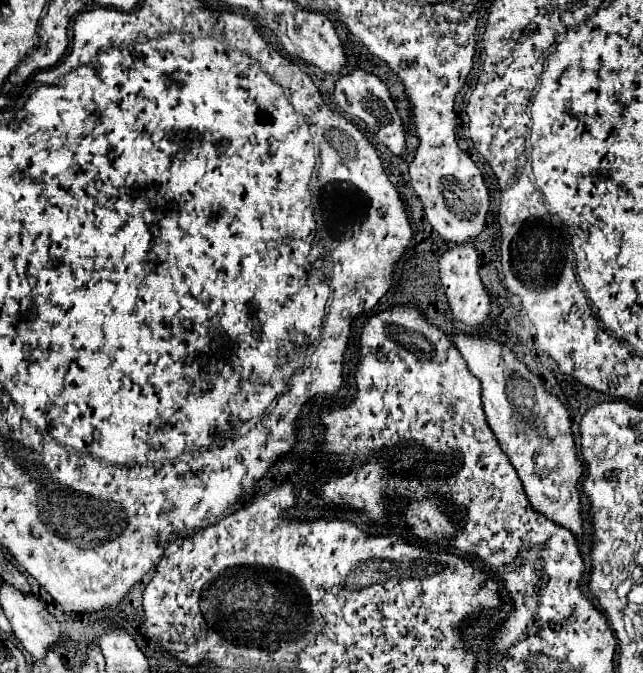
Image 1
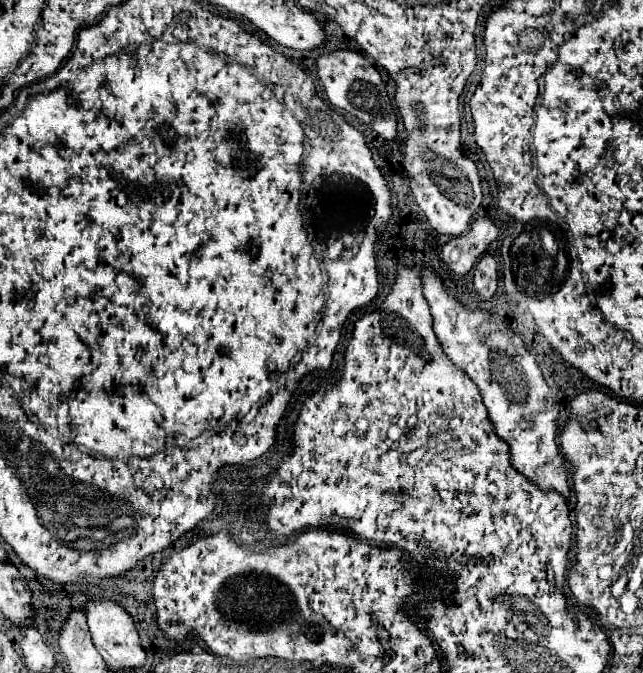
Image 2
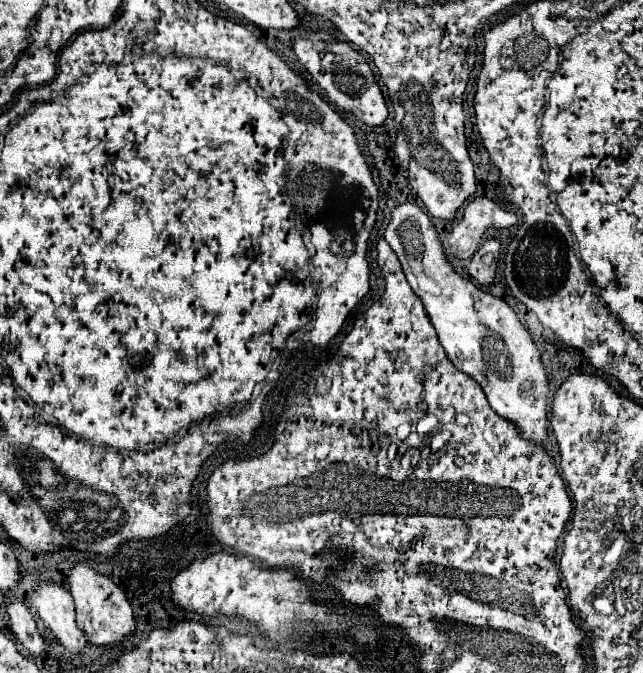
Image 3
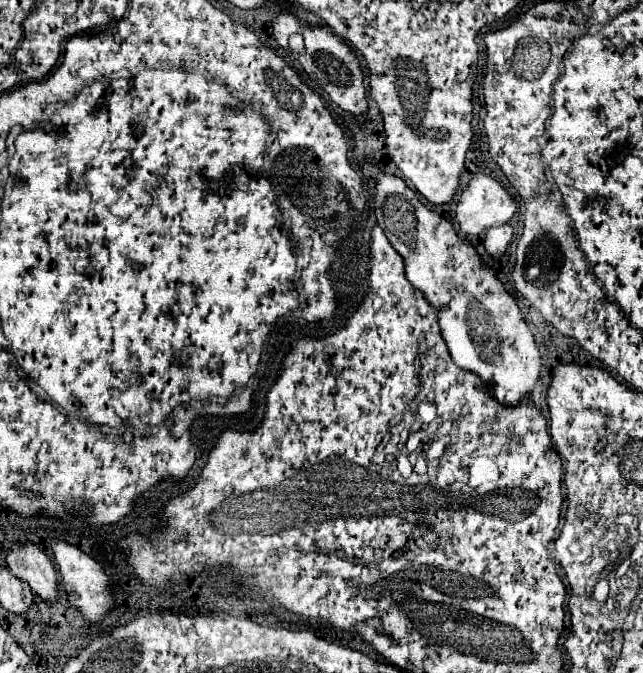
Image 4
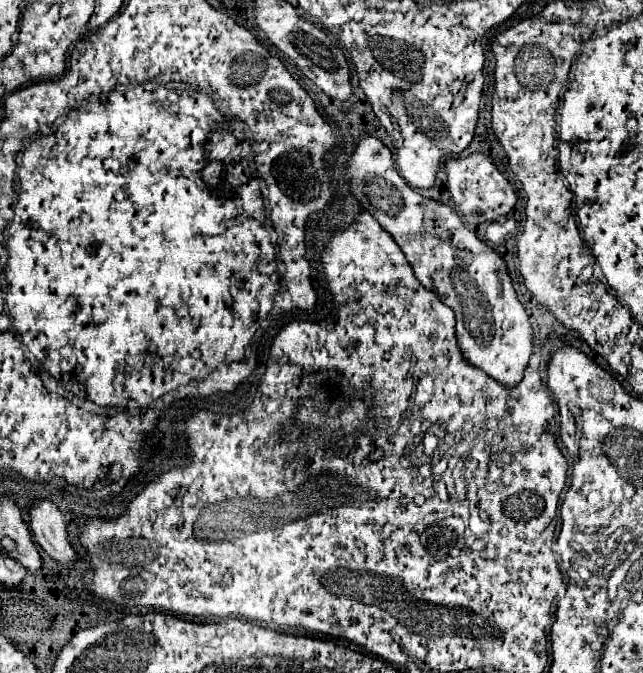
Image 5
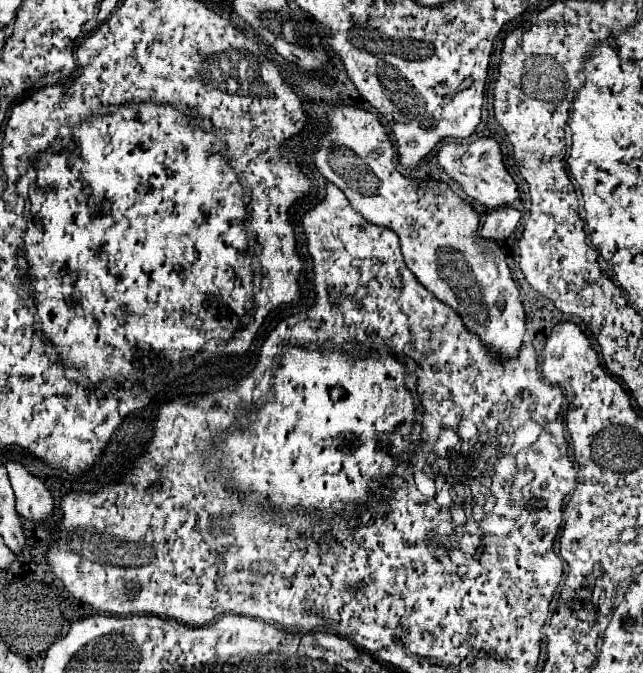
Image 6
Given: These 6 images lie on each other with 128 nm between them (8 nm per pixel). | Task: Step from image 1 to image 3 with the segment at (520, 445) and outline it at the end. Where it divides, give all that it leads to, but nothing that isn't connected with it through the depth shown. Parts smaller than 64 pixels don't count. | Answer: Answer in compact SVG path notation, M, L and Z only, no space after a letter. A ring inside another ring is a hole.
M406 202L392 212L384 238L402 262L412 290L424 302L436 336L450 362L482 386L492 410L512 422L524 440L546 446L548 380L540 362L540 352L514 310L502 298L488 294L452 270L430 218L416 204ZM422 282L434 282L436 290L424 290Z

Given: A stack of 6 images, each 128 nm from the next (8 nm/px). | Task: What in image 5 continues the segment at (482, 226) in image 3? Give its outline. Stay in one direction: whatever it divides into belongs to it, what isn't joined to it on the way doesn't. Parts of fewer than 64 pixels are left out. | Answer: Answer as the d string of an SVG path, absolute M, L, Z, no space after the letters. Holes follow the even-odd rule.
M478 152L468 158L450 160L446 164L446 172L448 172L448 190L458 208L458 214L464 218L466 224L480 226L484 222L496 222L514 210L518 198L508 180L496 170L488 154Z

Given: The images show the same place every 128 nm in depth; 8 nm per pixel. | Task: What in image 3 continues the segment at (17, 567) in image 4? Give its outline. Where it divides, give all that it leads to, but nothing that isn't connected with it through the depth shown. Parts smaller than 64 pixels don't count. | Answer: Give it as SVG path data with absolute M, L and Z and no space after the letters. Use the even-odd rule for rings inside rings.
M40 582L36 594L28 600L32 610L42 618L46 628L54 632L58 642L72 654L80 654L88 644L88 638L76 624L72 594L54 582Z

